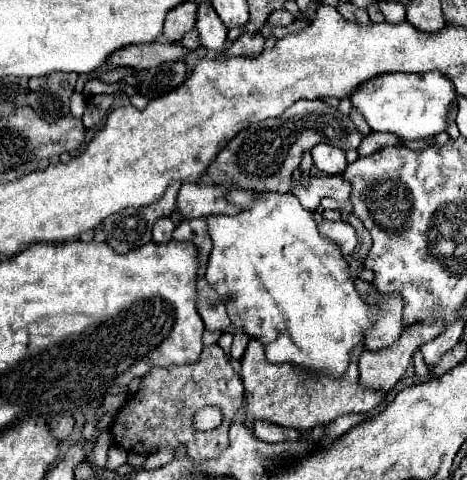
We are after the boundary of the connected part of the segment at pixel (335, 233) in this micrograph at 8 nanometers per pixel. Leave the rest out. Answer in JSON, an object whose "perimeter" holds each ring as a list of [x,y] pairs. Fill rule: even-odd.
{"perimeter":[[[324,219],[319,223],[318,230],[324,238],[329,238],[333,244],[337,244],[343,254],[353,254],[357,246],[357,236],[347,222],[329,222]]]}

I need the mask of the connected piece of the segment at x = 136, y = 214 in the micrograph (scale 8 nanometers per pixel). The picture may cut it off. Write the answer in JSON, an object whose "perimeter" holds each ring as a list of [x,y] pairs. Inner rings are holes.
{"perimeter":[[[171,182],[167,192],[157,202],[143,208],[125,208],[111,214],[103,226],[107,232],[107,244],[117,252],[129,252],[151,242],[151,228],[155,220],[169,216],[175,210],[179,188],[181,182]]]}

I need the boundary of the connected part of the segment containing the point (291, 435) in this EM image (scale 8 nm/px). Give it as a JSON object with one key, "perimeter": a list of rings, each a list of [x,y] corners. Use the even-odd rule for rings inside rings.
{"perimeter":[[[255,420],[255,436],[263,442],[285,442],[285,440],[295,440],[297,432],[291,428],[283,428],[277,424],[269,424],[265,420]]]}

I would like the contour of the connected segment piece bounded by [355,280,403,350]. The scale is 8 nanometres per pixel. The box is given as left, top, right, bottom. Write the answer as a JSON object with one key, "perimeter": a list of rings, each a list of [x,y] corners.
{"perimeter":[[[355,280],[355,290],[371,308],[371,318],[373,318],[373,326],[367,330],[365,340],[363,340],[365,348],[381,350],[381,348],[391,346],[403,332],[403,326],[401,326],[403,302],[399,294],[393,294],[389,298],[379,296],[375,294],[373,284],[363,282],[363,280]]]}

